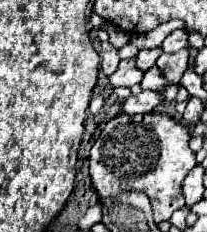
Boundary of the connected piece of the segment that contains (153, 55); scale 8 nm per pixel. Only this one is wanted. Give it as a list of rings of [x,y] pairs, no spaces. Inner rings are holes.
[[[155,47],[155,49],[143,49],[143,51],[139,51],[139,55],[137,55],[137,67],[141,69],[141,71],[147,71],[147,69],[151,69],[153,65],[155,65],[155,61],[157,61],[157,57],[163,53],[163,49],[161,47]]]

